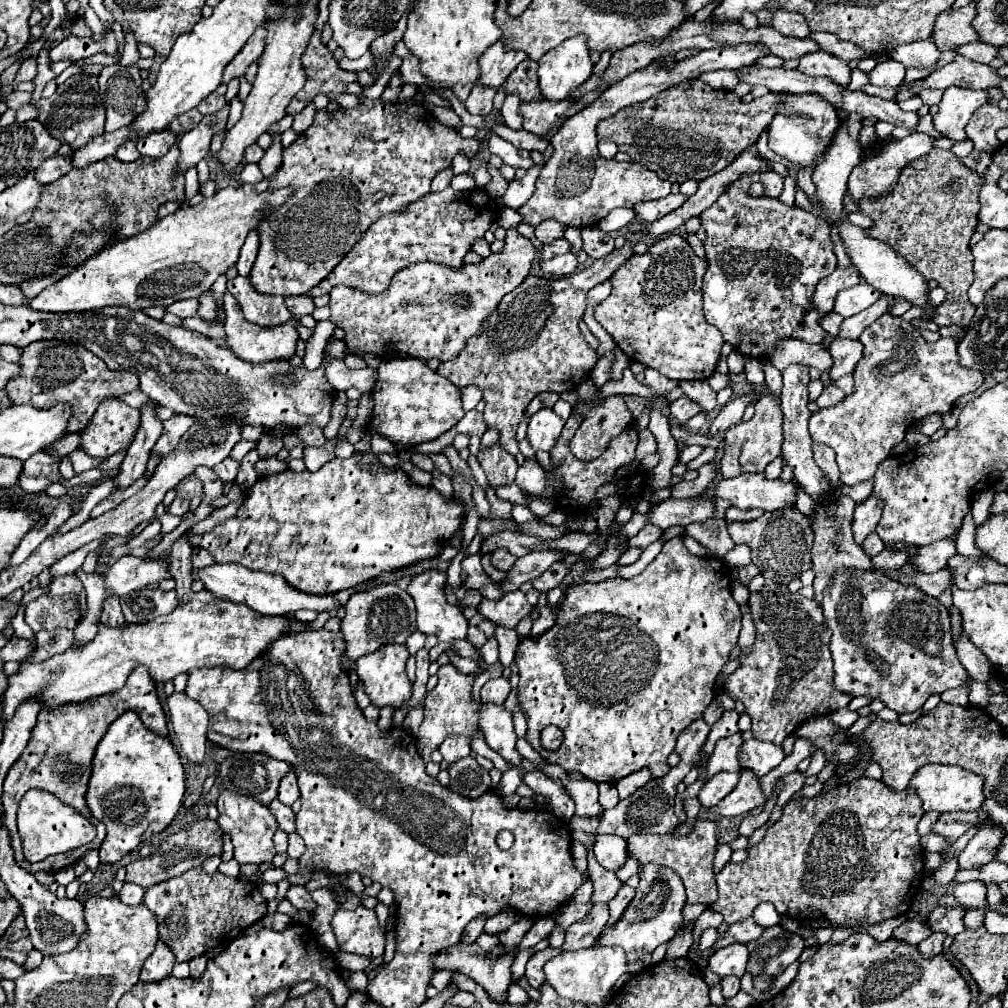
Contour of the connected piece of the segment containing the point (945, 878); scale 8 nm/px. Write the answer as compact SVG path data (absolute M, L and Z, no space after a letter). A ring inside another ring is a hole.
M958 854L950 856L950 858L946 860L946 864L944 864L944 866L942 866L938 872L934 872L934 878L936 878L936 882L938 882L940 886L950 884L950 882L954 880L956 870L958 870Z

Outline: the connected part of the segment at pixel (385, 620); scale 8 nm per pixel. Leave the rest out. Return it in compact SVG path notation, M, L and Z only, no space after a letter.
M386 584L368 592L354 594L344 604L344 608L346 608L346 616L342 618L340 632L346 642L346 650L344 650L346 672L354 668L360 656L376 652L380 646L386 646L386 644L404 644L406 638L416 630L414 600L406 590L398 590L398 586L394 584Z

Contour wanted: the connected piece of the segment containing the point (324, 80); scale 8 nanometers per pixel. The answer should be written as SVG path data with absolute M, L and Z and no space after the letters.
M316 30L308 42L308 48L304 52L304 70L310 76L304 84L304 88L294 96L294 100L288 104L288 114L298 114L302 108L306 108L314 96L326 94L328 98L336 98L344 92L344 88L356 80L354 72L346 72L338 66L334 60L334 54L320 42L320 32Z

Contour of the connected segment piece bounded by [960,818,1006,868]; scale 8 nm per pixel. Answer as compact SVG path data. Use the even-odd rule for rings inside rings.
M990 818L990 824L982 826L978 834L962 850L960 868L972 868L972 866L982 866L992 862L994 858L990 856L990 852L998 848L998 840L1002 840L1002 836L1006 836L1006 830L1002 826L994 828L994 820Z

